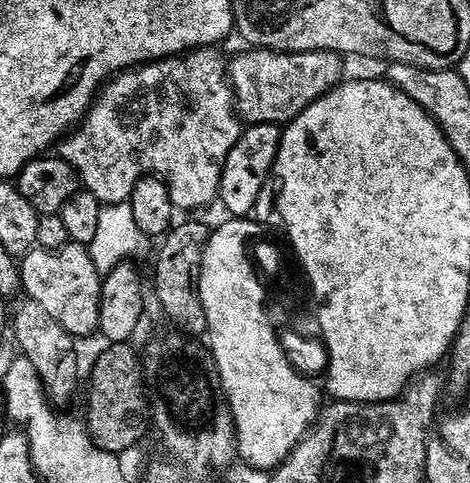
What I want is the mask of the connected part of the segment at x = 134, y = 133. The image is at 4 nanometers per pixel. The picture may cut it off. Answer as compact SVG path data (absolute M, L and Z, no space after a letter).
M218 47L192 49L181 55L175 55L160 61L151 61L144 65L131 67L109 78L109 80L103 84L97 96L95 96L94 104L87 109L86 116L82 118L77 128L62 138L56 149L57 156L63 157L63 159L77 171L81 188L92 191L92 195L96 195L96 199L102 202L103 205L116 204L121 201L129 201L132 187L141 177L153 175L161 177L165 185L170 188L170 198L172 199L175 210L202 209L210 200L213 202L218 195L220 175L222 174L224 161L228 159L228 151L232 151L232 147L236 143L238 136L242 134L244 128L234 103L234 90L230 88L228 61L225 56L222 58L220 50L221 48Z

